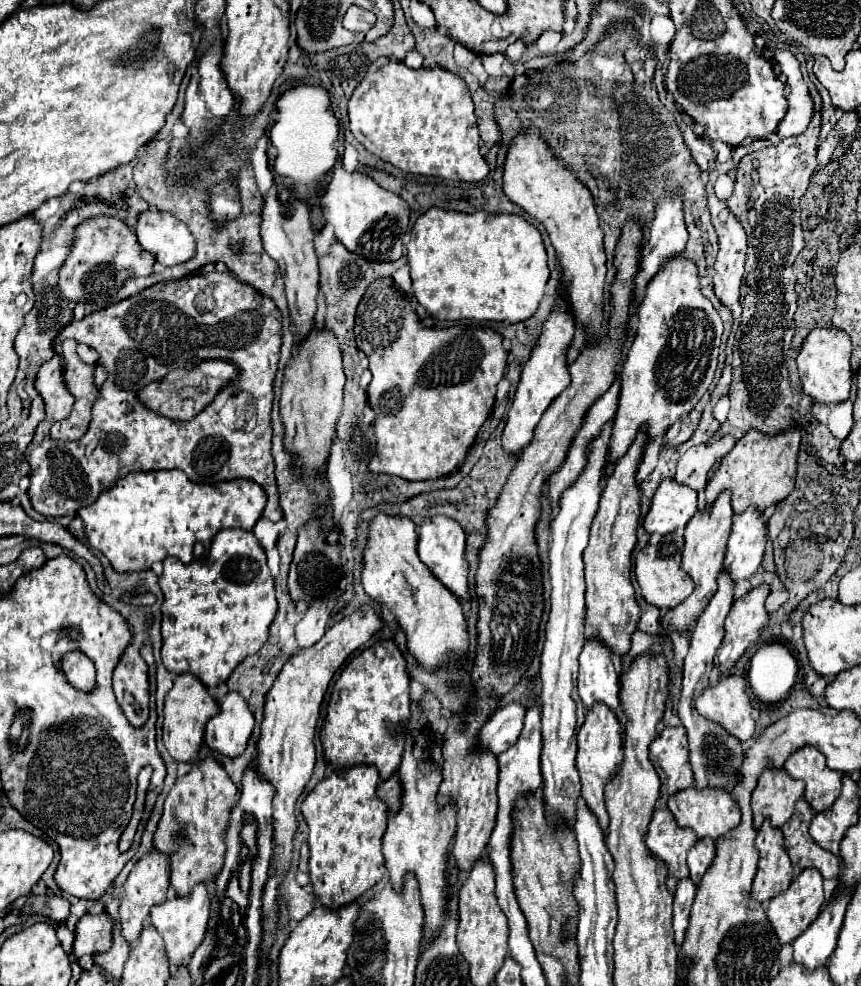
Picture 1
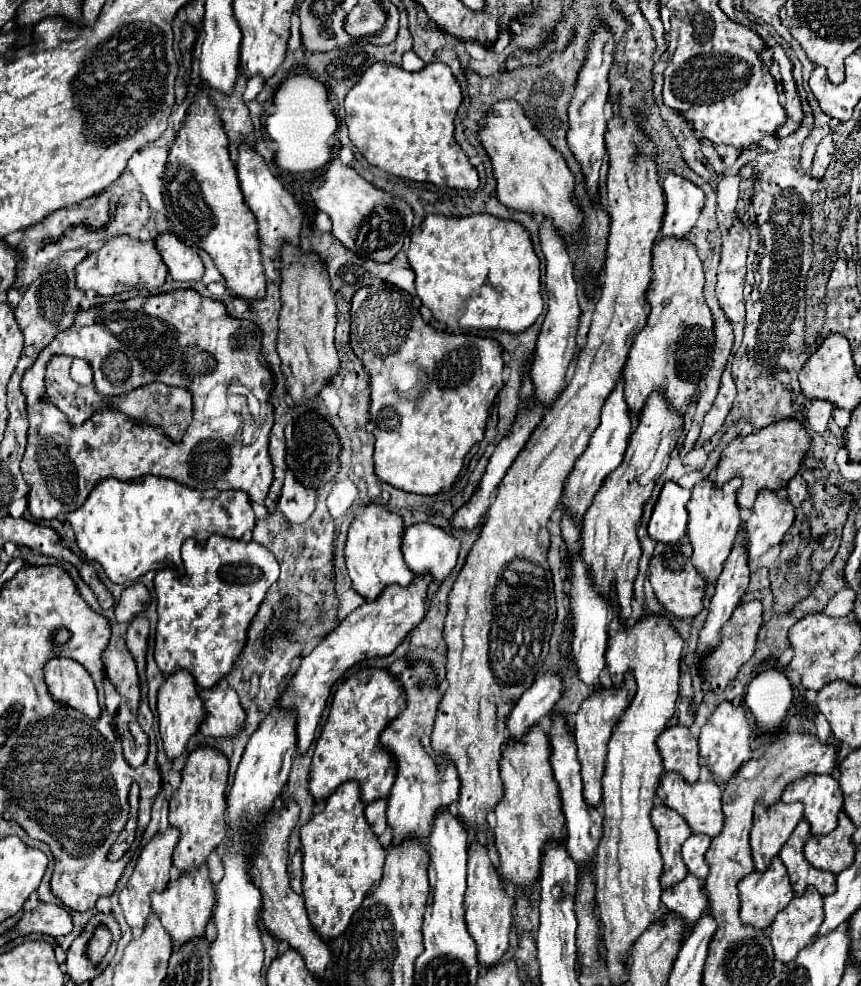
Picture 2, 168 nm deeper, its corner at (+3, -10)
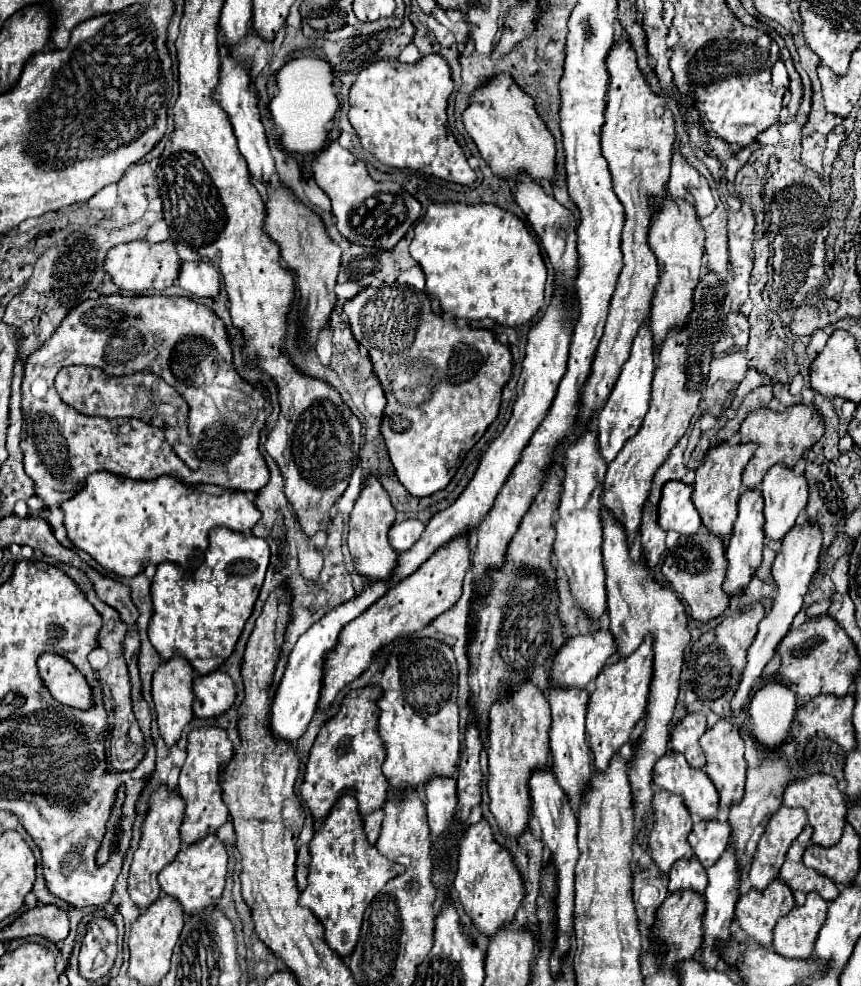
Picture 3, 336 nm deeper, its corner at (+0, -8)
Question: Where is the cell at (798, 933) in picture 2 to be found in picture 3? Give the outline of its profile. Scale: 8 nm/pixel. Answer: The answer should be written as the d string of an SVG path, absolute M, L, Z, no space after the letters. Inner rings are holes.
M814 891L808 893L806 903L794 907L774 927L774 951L788 959L810 959L826 911L826 901Z

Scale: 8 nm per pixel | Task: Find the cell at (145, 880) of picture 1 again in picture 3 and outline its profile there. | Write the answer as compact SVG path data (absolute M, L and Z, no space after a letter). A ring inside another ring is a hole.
M160 787L150 799L150 811L142 827L142 839L134 853L130 875L128 875L128 893L140 911L148 909L160 895L160 885L156 881L158 873L174 861L180 851L180 825L184 821L184 801L178 793L170 793L166 787Z

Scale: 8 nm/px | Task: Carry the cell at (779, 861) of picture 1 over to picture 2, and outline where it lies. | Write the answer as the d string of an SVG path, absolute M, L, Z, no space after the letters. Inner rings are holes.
M775 857L771 867L759 875L753 871L739 883L741 893L741 921L755 929L767 929L775 915L783 911L793 899L787 869L781 859Z

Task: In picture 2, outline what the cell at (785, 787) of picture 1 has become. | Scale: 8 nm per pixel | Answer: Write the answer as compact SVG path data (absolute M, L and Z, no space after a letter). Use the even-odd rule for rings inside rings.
M781 803L771 807L757 805L751 829L751 853L757 871L765 871L779 849L789 839L795 825L803 819L803 803Z

